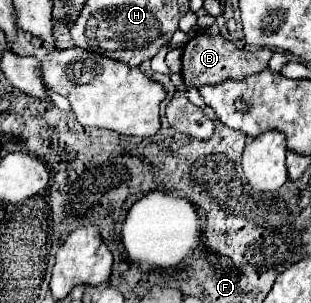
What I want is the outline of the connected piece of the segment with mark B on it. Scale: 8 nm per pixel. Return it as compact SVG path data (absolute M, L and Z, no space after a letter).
M202 31L196 37L192 37L182 49L182 77L188 87L214 85L214 83L222 83L226 79L244 79L246 75L258 73L264 67L268 67L270 57L272 57L270 49L244 51L244 49L238 49L232 41L224 39L222 35L210 35L210 33Z

